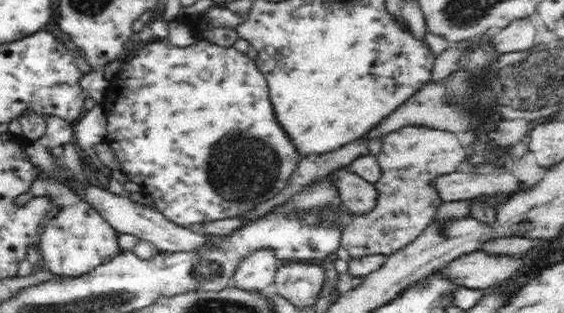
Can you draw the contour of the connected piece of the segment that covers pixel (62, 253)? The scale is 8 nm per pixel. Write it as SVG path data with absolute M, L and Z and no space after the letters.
M38 176L31 183L26 199L30 197L46 197L50 207L58 209L56 216L45 220L40 230L40 240L36 244L42 259L38 268L46 269L59 277L80 277L94 271L99 265L108 263L122 253L119 247L119 234L89 203L74 194L72 188L62 182Z

